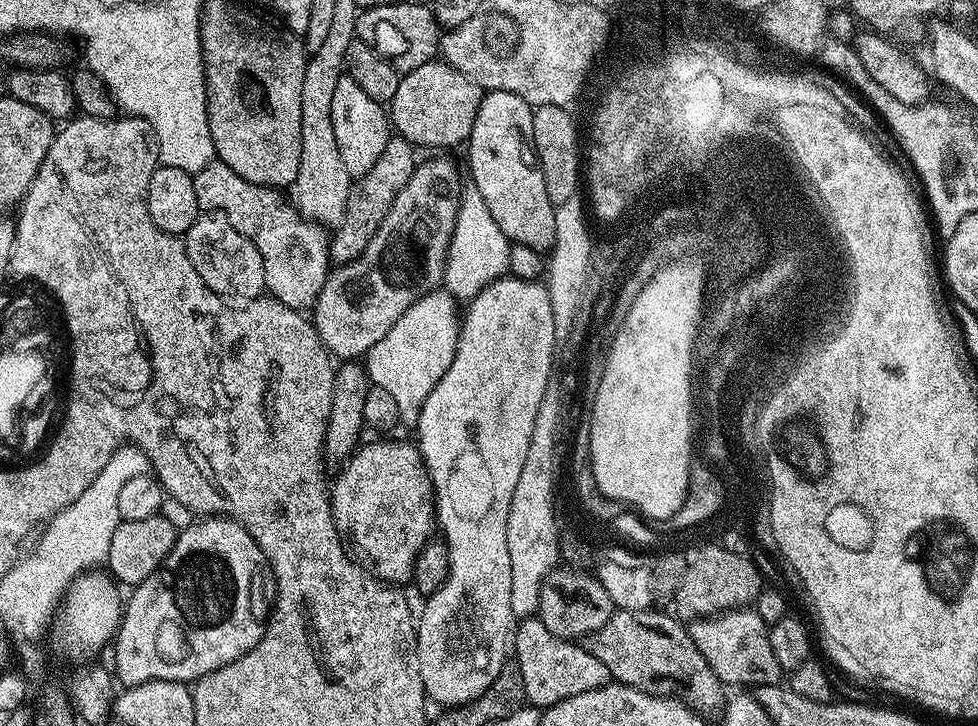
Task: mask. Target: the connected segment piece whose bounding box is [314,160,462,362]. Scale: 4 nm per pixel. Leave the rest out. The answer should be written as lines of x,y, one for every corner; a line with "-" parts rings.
446,161
417,163
410,182
406,182
406,186
402,186
402,194
394,198
390,214
382,218
382,226
378,226
374,238
370,238
370,246
366,246
366,250
362,250
354,262
333,267
329,271
328,280
322,286
314,305
314,327
320,335
320,341
337,361
367,357
368,351
382,342
386,334
390,334
390,326
402,318
406,309
414,306
418,298
443,285
444,264
448,261
448,247
454,234
461,195
462,183

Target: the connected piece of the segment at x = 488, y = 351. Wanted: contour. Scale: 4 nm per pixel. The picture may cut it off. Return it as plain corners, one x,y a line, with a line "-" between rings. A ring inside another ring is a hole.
505,274
493,284
487,286
477,296
467,301
460,320
460,337
454,354
454,360
442,374
438,386
430,390
420,408
420,417
414,426
414,443
420,450
420,457
428,471
432,483
432,495
436,506
436,523
439,531
444,531
442,543
448,548
448,573
440,588
427,597
424,609
419,609
416,625
416,645
418,646
418,666
422,670
424,695
429,701
437,700
440,706
468,704
483,694
494,682
506,663
504,656
504,639
509,639
514,617
510,610
510,549
506,547
506,522
510,514
510,502
514,498
514,486
518,486
518,477
522,474
522,465
527,462
526,450
530,450
530,434
534,434
534,422
538,418
538,410
544,397
549,395
548,383
553,383
551,368
554,365
552,354
556,350
558,334
554,330
554,314
550,311
550,298
547,287
535,279
519,280
517,276

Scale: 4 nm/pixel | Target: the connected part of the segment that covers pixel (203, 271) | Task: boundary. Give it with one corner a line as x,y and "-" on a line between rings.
215,211
197,216
194,226
190,226
182,239
194,270
198,270
198,278
202,278
212,292
225,298
237,296
240,299
237,301
247,302
257,299
265,291
262,254
258,254
250,238
238,234
238,230
230,226
226,214

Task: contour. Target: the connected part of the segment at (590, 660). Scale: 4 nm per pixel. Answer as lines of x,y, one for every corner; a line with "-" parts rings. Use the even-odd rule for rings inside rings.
521,619
515,625
514,640
515,636
514,661
521,670
525,698
529,705
543,710
566,698
574,698
574,694
586,694
586,690
598,690
603,684
609,683
606,662
598,662
598,658
594,658
594,654
590,654
587,647
550,634
543,620

